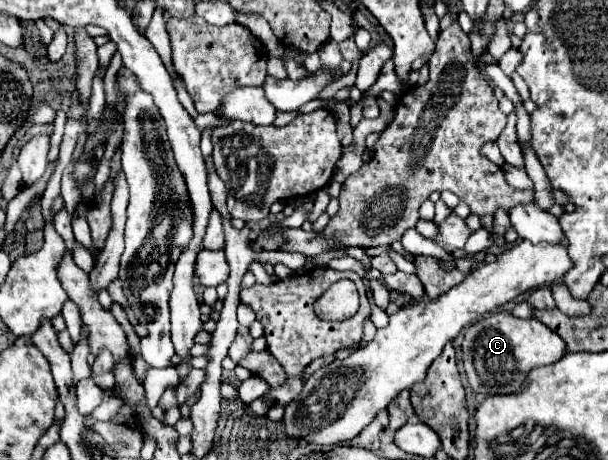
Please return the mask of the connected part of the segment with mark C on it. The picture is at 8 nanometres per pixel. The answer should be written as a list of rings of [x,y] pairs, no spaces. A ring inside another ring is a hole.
[[[491,313],[465,329],[461,351],[471,389],[479,395],[505,395],[517,393],[531,369],[559,361],[565,355],[565,341],[535,319],[517,319],[511,313]]]

